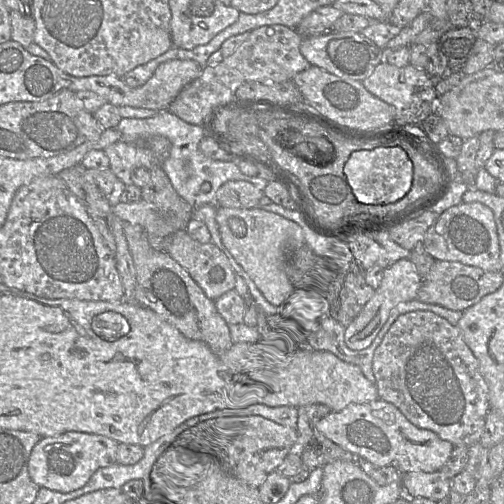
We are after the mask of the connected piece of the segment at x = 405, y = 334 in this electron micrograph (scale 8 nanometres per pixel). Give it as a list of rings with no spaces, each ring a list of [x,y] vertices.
[[[411,311],[400,315],[386,333],[381,344],[375,350],[372,361],[372,371],[377,387],[378,398],[393,404],[415,426],[433,431],[441,439],[451,442],[454,446],[465,445],[470,447],[480,441],[486,416],[491,408],[488,398],[488,385],[480,372],[478,360],[464,342],[461,331],[457,326],[451,325],[446,319],[430,311]]]

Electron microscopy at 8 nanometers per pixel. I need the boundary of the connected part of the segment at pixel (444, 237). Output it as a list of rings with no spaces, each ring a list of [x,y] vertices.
[[[460,203],[443,212],[427,230],[423,245],[435,261],[458,262],[488,272],[502,270],[494,215],[492,210],[482,203]]]

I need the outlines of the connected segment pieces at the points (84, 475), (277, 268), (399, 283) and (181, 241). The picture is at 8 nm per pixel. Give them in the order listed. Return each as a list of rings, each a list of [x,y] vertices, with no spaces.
[[[69,431],[57,436],[41,437],[28,459],[28,473],[39,487],[68,493],[83,487],[100,468],[117,463],[119,443],[107,436]]]
[[[217,206],[216,221],[224,246],[247,272],[262,294],[275,304],[291,302],[296,297],[296,288],[288,276],[288,253],[295,246],[305,244],[302,228],[295,222],[261,207],[243,209]]]
[[[402,259],[395,263],[387,273],[382,274],[379,288],[373,293],[350,326],[341,330],[341,348],[359,351],[370,346],[387,321],[390,312],[400,303],[417,299],[421,285],[422,279],[410,259]]]
[[[183,229],[169,237],[166,252],[188,271],[205,295],[213,301],[225,292],[234,289],[236,273],[225,254],[212,242],[200,243],[193,239],[186,229]]]

